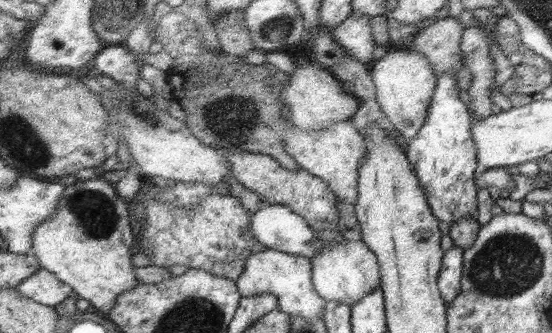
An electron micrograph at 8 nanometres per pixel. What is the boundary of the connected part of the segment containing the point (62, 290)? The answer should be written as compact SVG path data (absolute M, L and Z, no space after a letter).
M43 268L28 279L24 279L16 287L16 290L20 291L20 294L26 298L32 299L32 301L53 308L66 298L75 295L70 286L60 282L53 273Z

